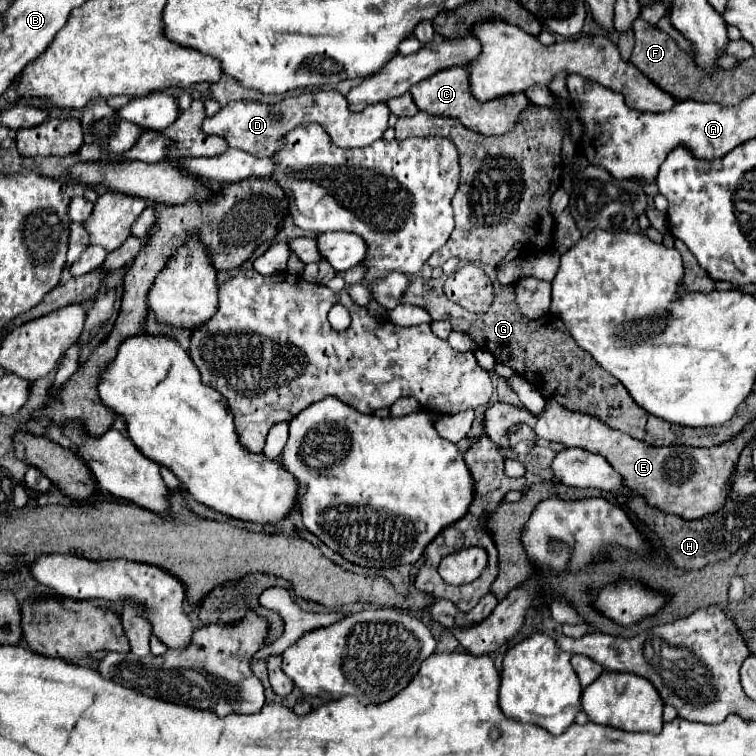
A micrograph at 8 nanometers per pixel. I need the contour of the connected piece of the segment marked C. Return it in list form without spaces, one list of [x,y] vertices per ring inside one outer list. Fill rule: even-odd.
[[[453,67],[445,69],[441,73],[435,73],[433,77],[417,83],[411,89],[413,101],[419,107],[419,111],[425,111],[429,115],[447,115],[447,117],[459,117],[465,127],[481,133],[481,135],[505,135],[517,125],[521,113],[529,107],[529,99],[525,93],[517,93],[515,97],[499,97],[497,101],[481,103],[473,97],[469,87],[469,71],[467,67]]]

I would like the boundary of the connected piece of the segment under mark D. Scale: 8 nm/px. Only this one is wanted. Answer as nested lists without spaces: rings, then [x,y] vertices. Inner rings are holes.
[[[315,91],[303,93],[297,97],[287,97],[281,103],[265,105],[255,101],[235,101],[221,107],[221,111],[203,121],[203,131],[207,135],[219,135],[227,139],[231,149],[245,151],[253,157],[271,157],[283,143],[283,137],[301,127],[303,123],[319,123],[333,139],[337,147],[357,149],[367,147],[383,137],[387,131],[389,109],[385,103],[373,103],[365,107],[361,113],[353,113],[347,109],[347,99],[339,91]]]

